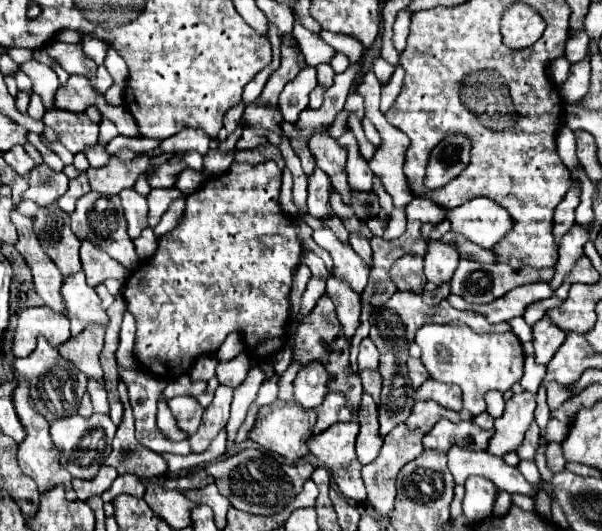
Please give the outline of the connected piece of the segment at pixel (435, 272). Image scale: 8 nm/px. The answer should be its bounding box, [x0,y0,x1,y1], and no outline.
[424,240,460,286]

